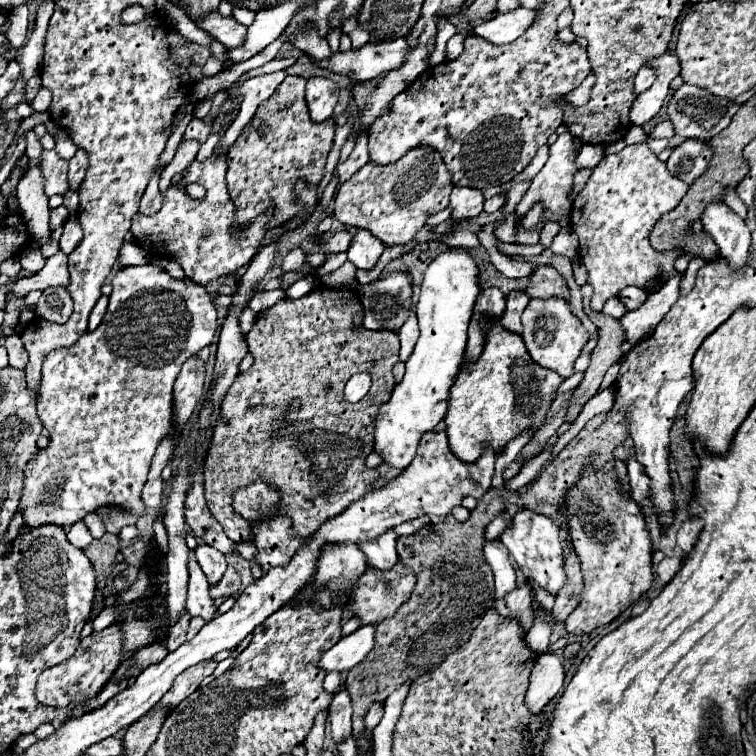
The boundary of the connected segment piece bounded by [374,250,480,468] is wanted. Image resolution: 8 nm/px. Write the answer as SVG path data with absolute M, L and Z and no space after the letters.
M464 250L444 252L430 262L416 304L420 338L406 360L404 378L394 386L390 398L380 404L374 422L374 452L384 458L384 464L404 468L404 452L416 452L422 432L432 430L444 418L448 388L464 358L466 330L478 292L478 266Z

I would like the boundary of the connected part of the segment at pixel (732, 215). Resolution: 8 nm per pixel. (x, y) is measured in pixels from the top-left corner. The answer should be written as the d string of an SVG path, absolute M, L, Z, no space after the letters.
M724 202L708 204L706 212L702 212L702 224L718 244L722 258L726 258L734 268L746 262L750 248L750 230L732 208L728 208Z

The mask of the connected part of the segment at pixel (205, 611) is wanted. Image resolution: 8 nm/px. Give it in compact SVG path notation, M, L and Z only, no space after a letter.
M190 552L188 558L188 570L190 570L190 580L188 580L188 600L186 600L186 608L190 612L190 616L198 616L206 622L210 622L212 618L216 618L216 604L208 594L208 580L204 576L204 572L200 570L194 552Z

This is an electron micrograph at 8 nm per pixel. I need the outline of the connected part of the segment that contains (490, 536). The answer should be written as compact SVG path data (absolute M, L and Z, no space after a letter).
M504 510L504 512L500 512L490 524L488 524L488 528L486 528L486 532L484 532L484 536L486 536L486 540L494 540L494 538L500 538L500 532L506 528L506 522L510 520L510 512L508 510Z

